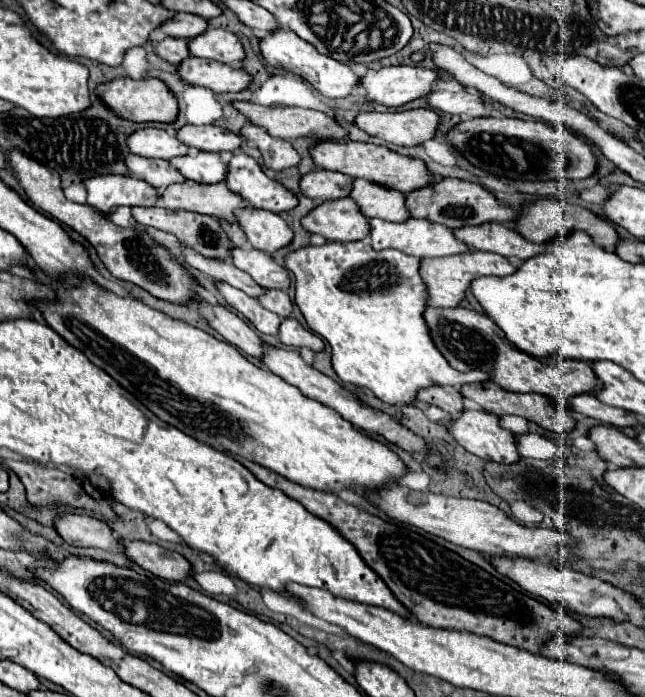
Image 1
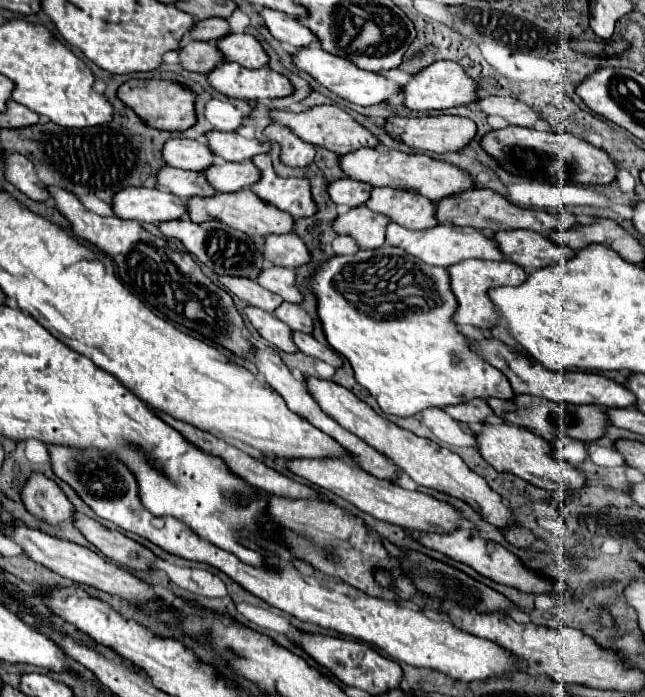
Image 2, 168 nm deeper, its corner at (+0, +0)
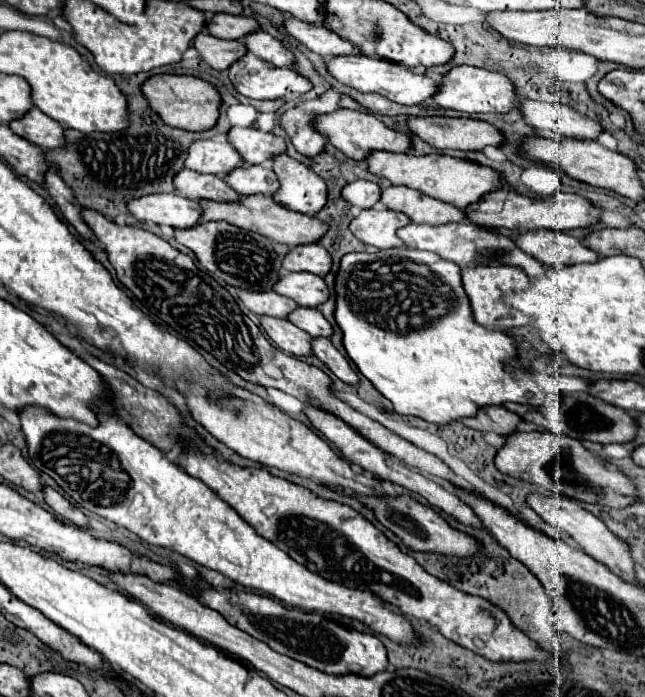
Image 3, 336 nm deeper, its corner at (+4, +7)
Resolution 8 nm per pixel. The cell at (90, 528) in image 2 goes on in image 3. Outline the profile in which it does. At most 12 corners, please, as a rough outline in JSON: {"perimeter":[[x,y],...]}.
{"perimeter":[[52,487],[44,499],[64,521],[90,529],[90,517]]}

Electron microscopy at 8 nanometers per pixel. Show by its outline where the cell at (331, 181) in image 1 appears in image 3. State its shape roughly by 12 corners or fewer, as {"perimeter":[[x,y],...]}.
{"perimeter":[[358,179],[344,185],[340,195],[360,209],[380,199],[378,183]]}

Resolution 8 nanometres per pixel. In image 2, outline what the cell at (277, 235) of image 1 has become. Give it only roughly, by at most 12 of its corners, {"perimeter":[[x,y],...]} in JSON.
{"perimeter":[[294,234],[268,236],[264,256],[272,264],[298,268],[312,260]]}

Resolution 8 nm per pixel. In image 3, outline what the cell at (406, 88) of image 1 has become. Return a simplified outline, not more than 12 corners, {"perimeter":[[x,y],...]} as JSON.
{"perimeter":[[454,65],[432,101],[466,113],[506,113],[520,97],[496,71]]}

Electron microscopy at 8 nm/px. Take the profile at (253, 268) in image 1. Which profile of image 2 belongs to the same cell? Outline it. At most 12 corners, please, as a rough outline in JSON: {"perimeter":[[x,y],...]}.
{"perimeter":[[266,268],[260,282],[286,302],[304,300],[292,268]]}

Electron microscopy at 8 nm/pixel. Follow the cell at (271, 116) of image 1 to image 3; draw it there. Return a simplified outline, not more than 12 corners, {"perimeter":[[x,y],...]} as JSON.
{"perimeter":[[336,109],[316,129],[346,157],[410,149],[370,113]]}

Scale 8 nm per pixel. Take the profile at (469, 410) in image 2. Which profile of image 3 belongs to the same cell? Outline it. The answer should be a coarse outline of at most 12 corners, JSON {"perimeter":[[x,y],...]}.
{"perimeter":[[480,407],[460,421],[478,431],[508,435],[520,417],[504,407]]}

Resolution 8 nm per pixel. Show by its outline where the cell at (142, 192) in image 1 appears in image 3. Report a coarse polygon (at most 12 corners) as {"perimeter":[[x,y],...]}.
{"perimeter":[[178,193],[126,203],[138,221],[192,227],[200,205]]}

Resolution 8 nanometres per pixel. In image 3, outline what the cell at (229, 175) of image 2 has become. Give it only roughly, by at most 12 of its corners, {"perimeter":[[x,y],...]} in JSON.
{"perimeter":[[240,165],[226,183],[240,195],[272,195],[276,173]]}

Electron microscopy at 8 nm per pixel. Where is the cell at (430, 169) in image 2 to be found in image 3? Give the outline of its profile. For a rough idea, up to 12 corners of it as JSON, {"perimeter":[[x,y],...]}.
{"perimeter":[[372,151],[368,171],[464,209],[502,185],[448,155]]}

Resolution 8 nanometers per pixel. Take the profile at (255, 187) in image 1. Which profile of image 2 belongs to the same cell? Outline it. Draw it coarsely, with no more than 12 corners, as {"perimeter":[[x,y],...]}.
{"perimeter":[[272,158],[252,162],[258,198],[294,218],[316,212],[308,178],[280,178]]}

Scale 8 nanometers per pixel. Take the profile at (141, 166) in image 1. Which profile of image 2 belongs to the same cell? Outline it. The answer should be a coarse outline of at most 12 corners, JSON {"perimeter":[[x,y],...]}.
{"perimeter":[[162,168],[158,188],[190,200],[218,194],[204,174]]}

